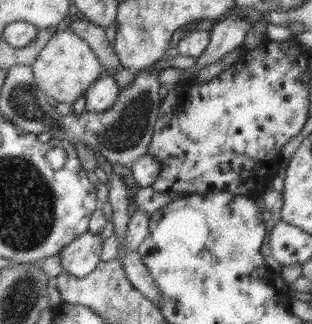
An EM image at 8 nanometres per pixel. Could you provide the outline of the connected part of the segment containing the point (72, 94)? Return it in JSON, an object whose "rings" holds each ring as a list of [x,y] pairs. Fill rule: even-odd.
{"rings":[[[65,26],[54,29],[54,34],[31,66],[36,87],[47,97],[56,99],[58,103],[68,103],[69,105],[75,103],[80,96],[85,95],[100,73],[104,72],[89,44]]]}

